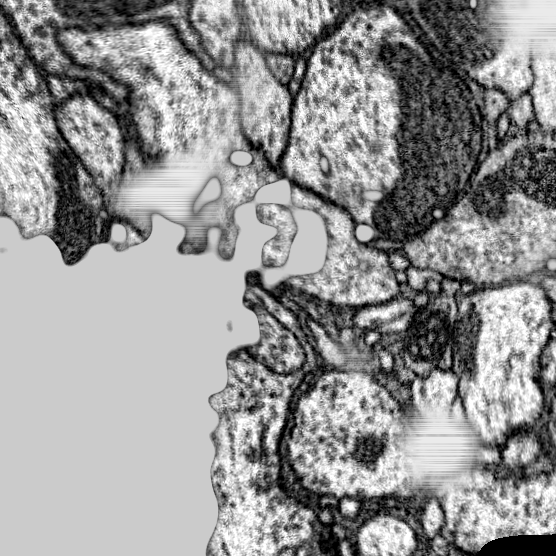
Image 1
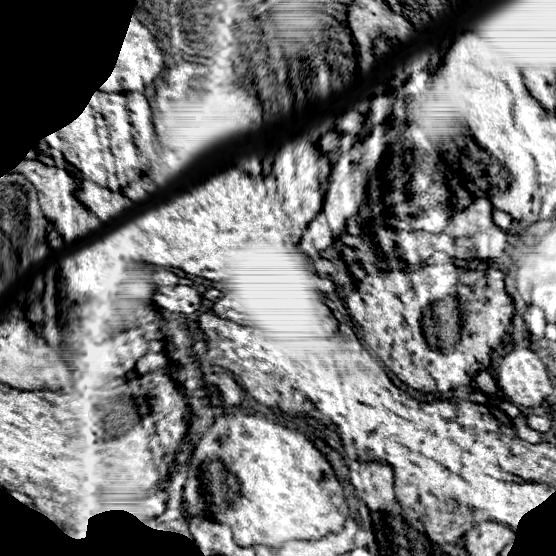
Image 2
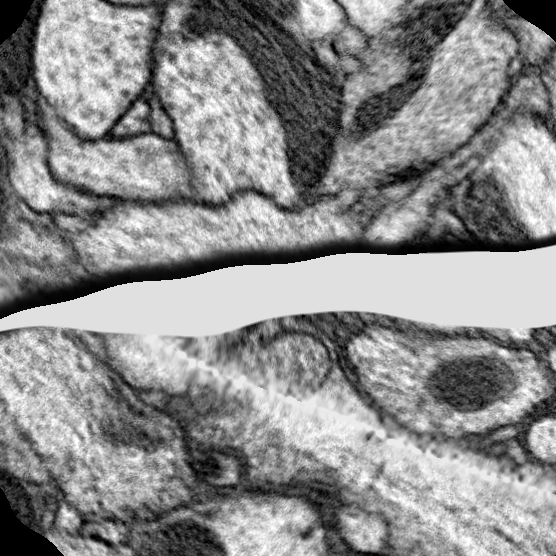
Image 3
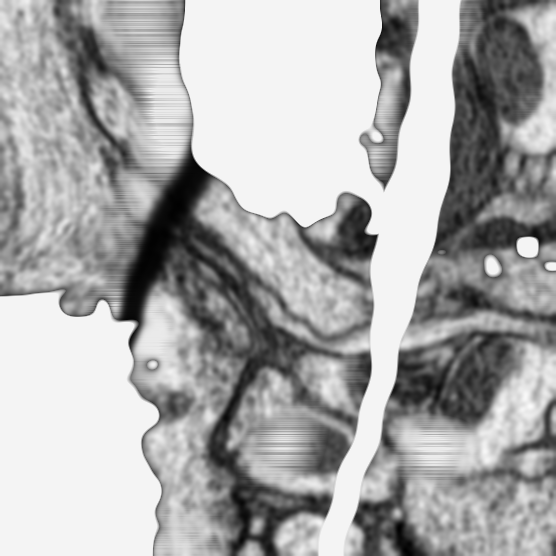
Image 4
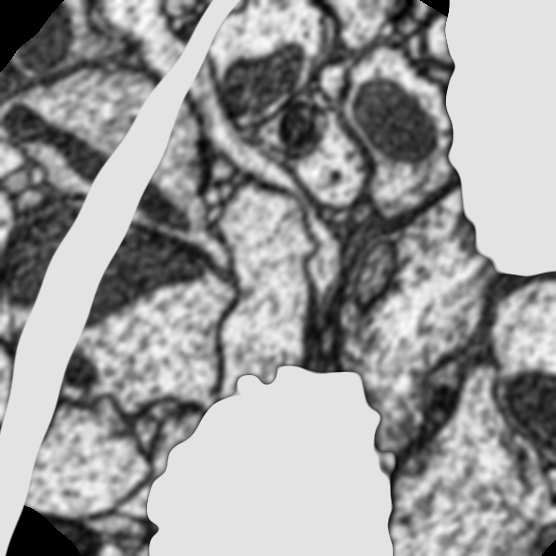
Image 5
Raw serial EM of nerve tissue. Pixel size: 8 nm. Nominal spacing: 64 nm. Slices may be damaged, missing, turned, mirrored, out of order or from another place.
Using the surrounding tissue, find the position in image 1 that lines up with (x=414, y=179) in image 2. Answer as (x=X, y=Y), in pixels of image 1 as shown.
(x=433, y=342)

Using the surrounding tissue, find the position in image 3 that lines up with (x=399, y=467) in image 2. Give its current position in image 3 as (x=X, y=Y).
(x=403, y=508)

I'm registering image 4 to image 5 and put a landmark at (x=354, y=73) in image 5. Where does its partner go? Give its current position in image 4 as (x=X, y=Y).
(x=393, y=462)

